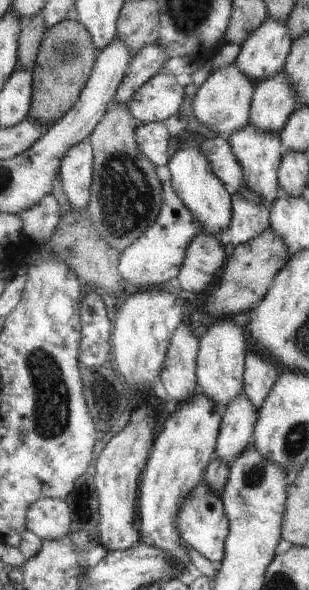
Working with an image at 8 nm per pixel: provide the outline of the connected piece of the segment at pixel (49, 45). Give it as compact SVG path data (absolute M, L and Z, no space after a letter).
M77 18L65 19L47 29L35 68L32 70L34 87L30 117L35 122L47 124L51 128L65 114L69 114L91 78L97 57L91 32Z

